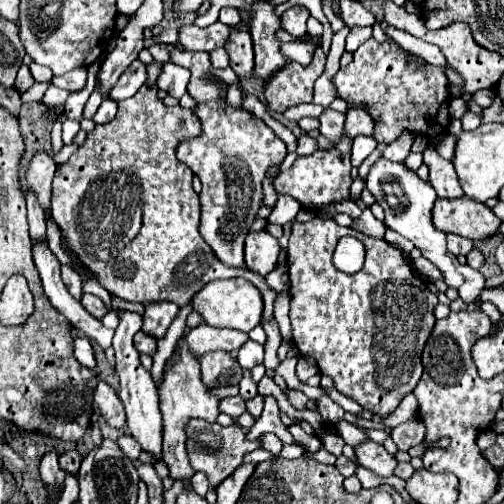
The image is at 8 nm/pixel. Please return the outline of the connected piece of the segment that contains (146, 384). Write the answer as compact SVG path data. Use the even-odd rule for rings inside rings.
M114 310L120 318L120 324L114 334L112 348L116 352L116 372L120 378L120 400L126 408L126 420L130 434L140 442L140 446L156 456L160 460L162 454L162 414L160 414L160 400L158 400L158 388L150 376L150 372L140 364L140 352L134 346L134 334L142 328L142 316L138 312L128 310Z

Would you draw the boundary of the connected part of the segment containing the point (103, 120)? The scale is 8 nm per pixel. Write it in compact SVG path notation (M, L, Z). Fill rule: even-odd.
M106 98L106 100L100 104L100 108L98 108L98 112L94 114L92 120L94 120L96 124L108 124L108 122L116 116L116 110L118 110L118 102Z

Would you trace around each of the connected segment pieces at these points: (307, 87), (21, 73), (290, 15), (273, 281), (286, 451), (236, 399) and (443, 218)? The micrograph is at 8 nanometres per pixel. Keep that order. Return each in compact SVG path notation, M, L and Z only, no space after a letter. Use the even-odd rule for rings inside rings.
M316 48L308 66L288 62L280 70L276 70L276 74L272 74L264 84L268 110L280 114L290 106L312 102L312 86L314 80L324 72L324 62L326 58L322 48Z
M22 66L22 68L18 70L18 78L16 78L16 82L14 82L14 88L16 88L20 94L24 94L32 84L34 84L34 78L32 78L32 74L30 74L30 68L28 68L28 66Z
M294 6L282 14L282 28L288 34L300 38L306 34L306 20L308 20L308 10L304 6Z
M280 260L280 264L276 266L276 270L272 270L272 274L266 278L266 282L276 292L288 290L288 270L286 270L286 262L284 260Z
M286 444L286 446L282 448L282 452L280 452L282 458L302 458L304 454L306 454L306 450L304 450L304 446L300 446L300 444Z
M230 396L230 398L222 398L220 400L220 412L232 416L234 420L244 412L244 400L240 396Z
M438 198L432 208L432 224L436 230L442 230L446 234L458 234L470 240L484 240L486 236L492 236L500 220L496 214L480 202L470 202L470 198Z

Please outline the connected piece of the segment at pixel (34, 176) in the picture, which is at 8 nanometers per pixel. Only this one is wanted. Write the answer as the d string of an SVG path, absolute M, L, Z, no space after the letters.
M36 150L26 168L26 184L28 184L28 190L34 192L36 200L40 202L40 206L48 216L52 216L50 206L52 206L54 172L56 172L56 162L52 160L52 156L46 154L44 150Z

